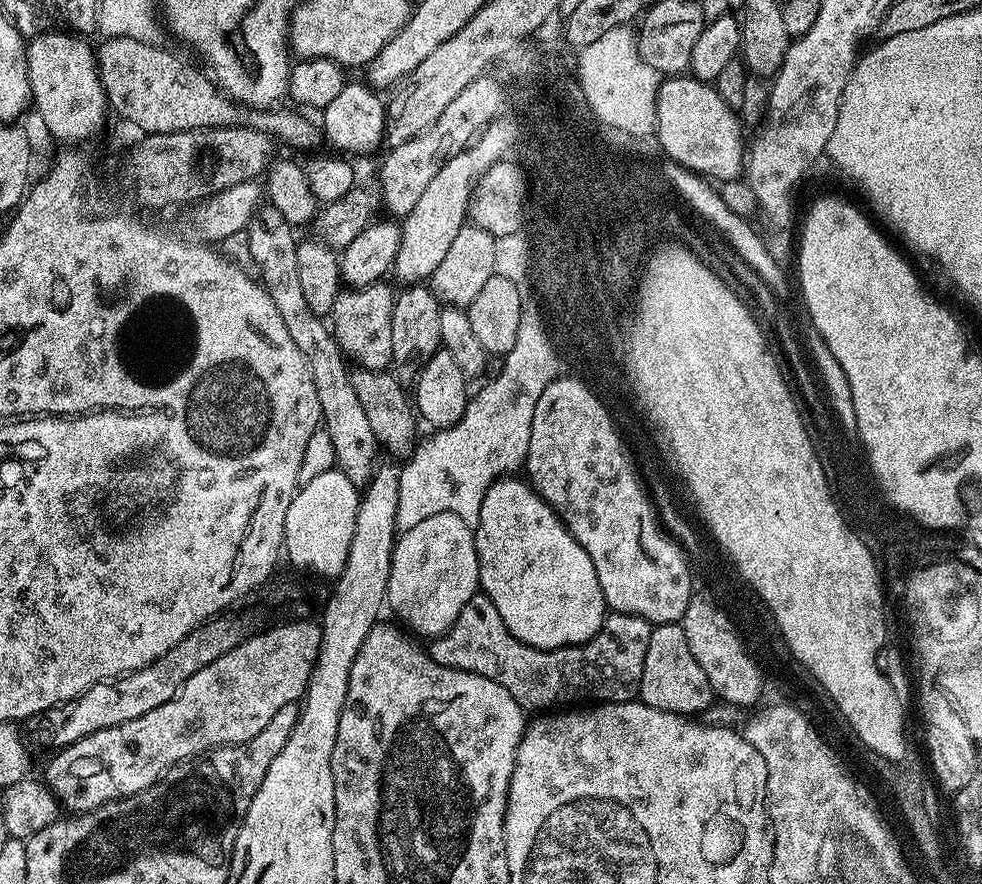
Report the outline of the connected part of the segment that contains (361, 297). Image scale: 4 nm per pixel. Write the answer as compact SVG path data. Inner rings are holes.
M381 282L361 288L345 287L338 294L338 298L334 298L334 306L330 313L332 334L345 357L353 365L375 372L387 369L392 364L394 350L394 338L390 334L394 292L386 285L387 283Z

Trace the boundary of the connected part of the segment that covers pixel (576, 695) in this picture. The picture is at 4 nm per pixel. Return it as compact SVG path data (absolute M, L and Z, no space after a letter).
M477 594L462 606L462 614L441 636L435 637L428 648L427 655L436 664L447 668L457 668L473 672L479 676L498 682L520 703L521 708L532 714L545 710L556 710L561 706L576 706L581 702L611 702L617 704L633 699L640 691L642 665L646 662L646 646L650 646L653 624L646 618L626 612L609 611L604 617L604 625L584 644L569 648L535 648L510 634L502 614L494 610L494 602L483 594Z

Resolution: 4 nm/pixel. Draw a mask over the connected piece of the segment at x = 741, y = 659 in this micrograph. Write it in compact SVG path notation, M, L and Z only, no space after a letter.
M696 600L696 603L690 602L690 606L686 606L682 623L686 642L690 642L694 659L698 661L698 666L702 666L706 678L710 678L713 697L728 706L738 704L746 708L750 704L759 705L760 692L763 693L766 688L763 684L765 673L759 667L752 667L752 662L741 652L736 637L723 625L724 620L720 613L711 608L711 605Z

